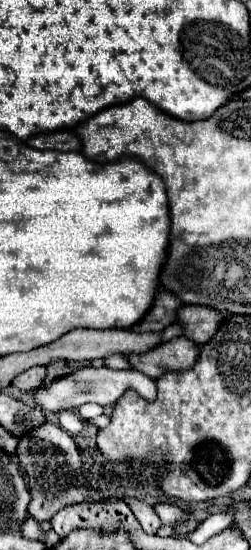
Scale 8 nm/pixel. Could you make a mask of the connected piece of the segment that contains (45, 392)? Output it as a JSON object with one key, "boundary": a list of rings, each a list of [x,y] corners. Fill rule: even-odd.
{"boundary":[[[80,367],[76,371],[72,371],[70,375],[58,377],[52,383],[38,387],[38,391],[30,391],[32,399],[36,401],[36,405],[46,411],[46,413],[60,413],[60,411],[68,411],[68,409],[78,409],[84,403],[96,403],[96,405],[114,405],[122,393],[126,389],[134,389],[138,391],[144,399],[154,399],[156,397],[156,385],[154,379],[146,377],[140,371],[134,369],[124,369],[124,371],[116,371],[116,369],[108,369],[108,367]]]}

